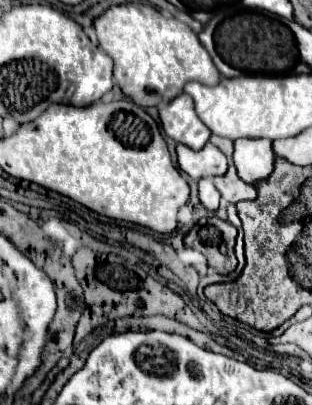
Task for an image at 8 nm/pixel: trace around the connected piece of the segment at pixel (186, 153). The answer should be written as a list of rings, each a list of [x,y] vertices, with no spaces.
[[[208,143],[200,151],[194,151],[186,145],[176,145],[176,153],[178,153],[178,167],[184,173],[188,173],[194,181],[202,177],[214,177],[214,175],[226,173],[226,167],[228,167],[226,157],[212,143]]]

